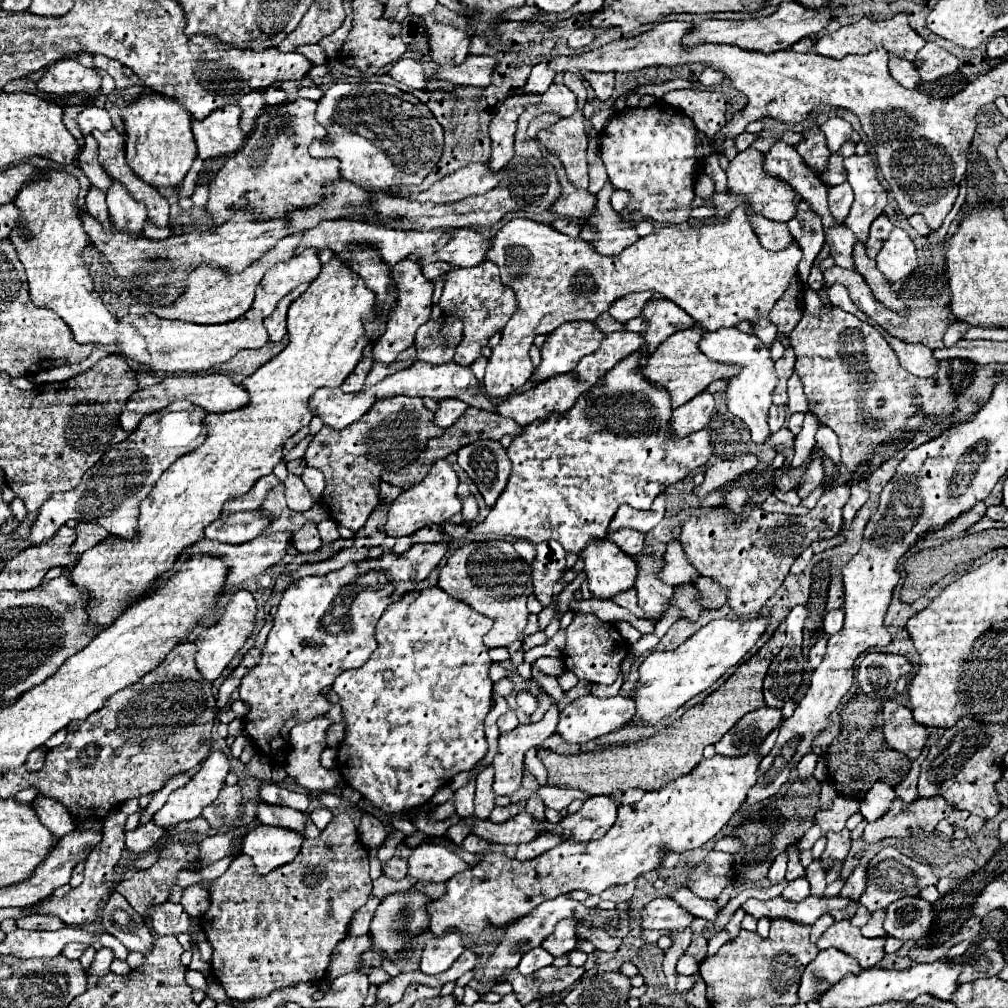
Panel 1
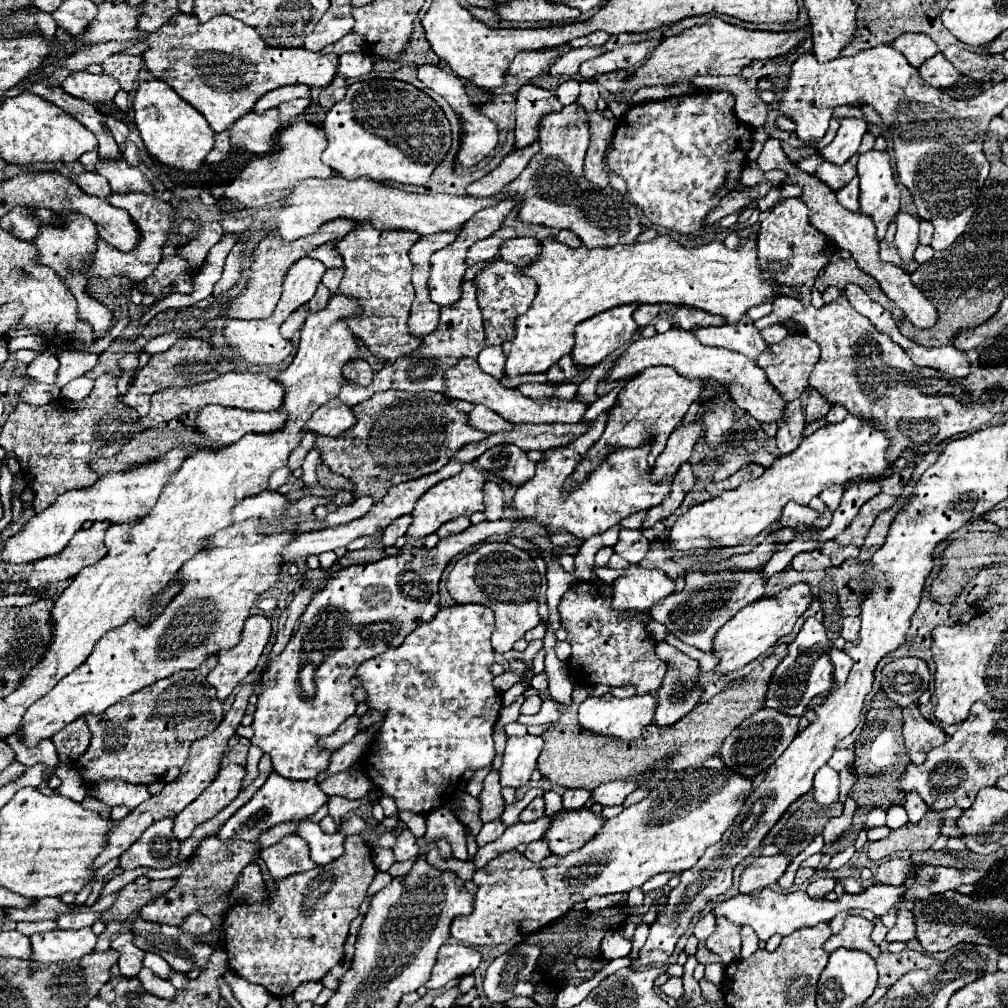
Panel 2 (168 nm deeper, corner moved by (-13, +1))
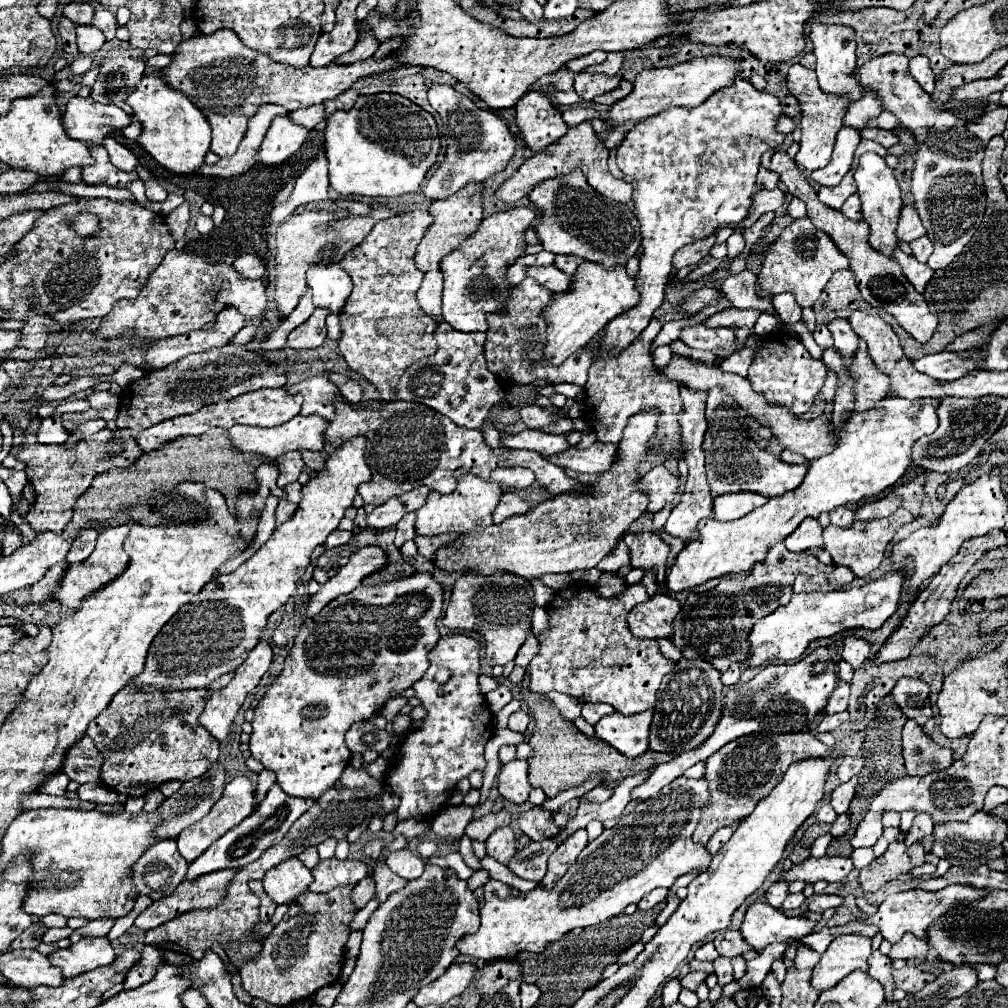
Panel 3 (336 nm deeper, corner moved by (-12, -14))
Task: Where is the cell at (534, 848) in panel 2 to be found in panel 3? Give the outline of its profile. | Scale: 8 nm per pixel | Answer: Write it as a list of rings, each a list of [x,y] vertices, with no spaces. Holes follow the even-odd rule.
[[[540,840],[540,842],[530,842],[524,850],[520,850],[510,862],[508,868],[524,878],[524,880],[534,880],[540,882],[542,876],[546,874],[546,862],[548,856],[556,850],[556,842],[554,840]]]

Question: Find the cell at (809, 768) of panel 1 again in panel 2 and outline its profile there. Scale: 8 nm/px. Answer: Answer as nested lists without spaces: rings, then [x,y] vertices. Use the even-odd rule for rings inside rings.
[[[829,765],[819,769],[819,773],[815,775],[813,795],[819,805],[835,803],[839,799],[839,773]]]

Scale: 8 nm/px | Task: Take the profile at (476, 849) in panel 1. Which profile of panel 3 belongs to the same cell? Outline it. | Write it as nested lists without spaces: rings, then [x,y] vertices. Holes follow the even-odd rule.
[[[498,828],[498,830],[486,840],[486,852],[488,852],[488,856],[492,856],[494,860],[506,864],[506,860],[510,860],[510,856],[514,856],[514,852],[516,852],[514,832],[512,832],[510,828]]]

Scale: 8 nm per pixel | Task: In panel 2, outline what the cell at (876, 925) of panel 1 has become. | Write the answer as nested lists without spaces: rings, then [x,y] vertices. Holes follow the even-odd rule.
[[[901,909],[899,915],[897,915],[897,923],[895,923],[895,927],[887,933],[885,941],[887,941],[887,943],[891,943],[891,941],[903,941],[903,943],[907,943],[907,941],[911,941],[911,939],[917,937],[915,931],[917,931],[917,929],[915,929],[913,913],[907,911],[907,909]]]

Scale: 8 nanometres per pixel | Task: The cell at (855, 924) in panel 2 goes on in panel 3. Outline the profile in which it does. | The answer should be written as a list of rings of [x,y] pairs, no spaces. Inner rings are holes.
[[[844,934],[834,938],[814,968],[812,986],[816,990],[836,986],[854,970],[868,972],[868,956],[872,954],[872,940],[858,934]]]

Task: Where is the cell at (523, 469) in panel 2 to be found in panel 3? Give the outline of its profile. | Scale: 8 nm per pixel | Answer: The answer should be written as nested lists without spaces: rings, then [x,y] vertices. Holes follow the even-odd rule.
[[[500,466],[496,468],[492,474],[490,474],[490,480],[496,482],[496,484],[502,484],[502,486],[508,486],[508,488],[514,488],[514,490],[520,490],[520,488],[528,488],[534,484],[534,472],[528,470],[528,468],[520,468],[520,466]]]

